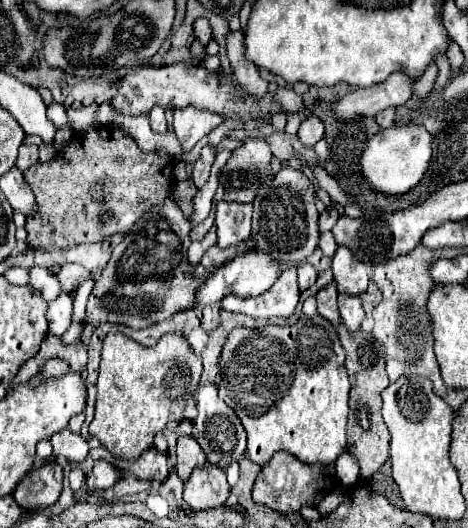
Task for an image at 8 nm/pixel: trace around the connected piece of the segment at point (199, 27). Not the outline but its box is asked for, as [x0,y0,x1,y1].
[194,17,212,45]

